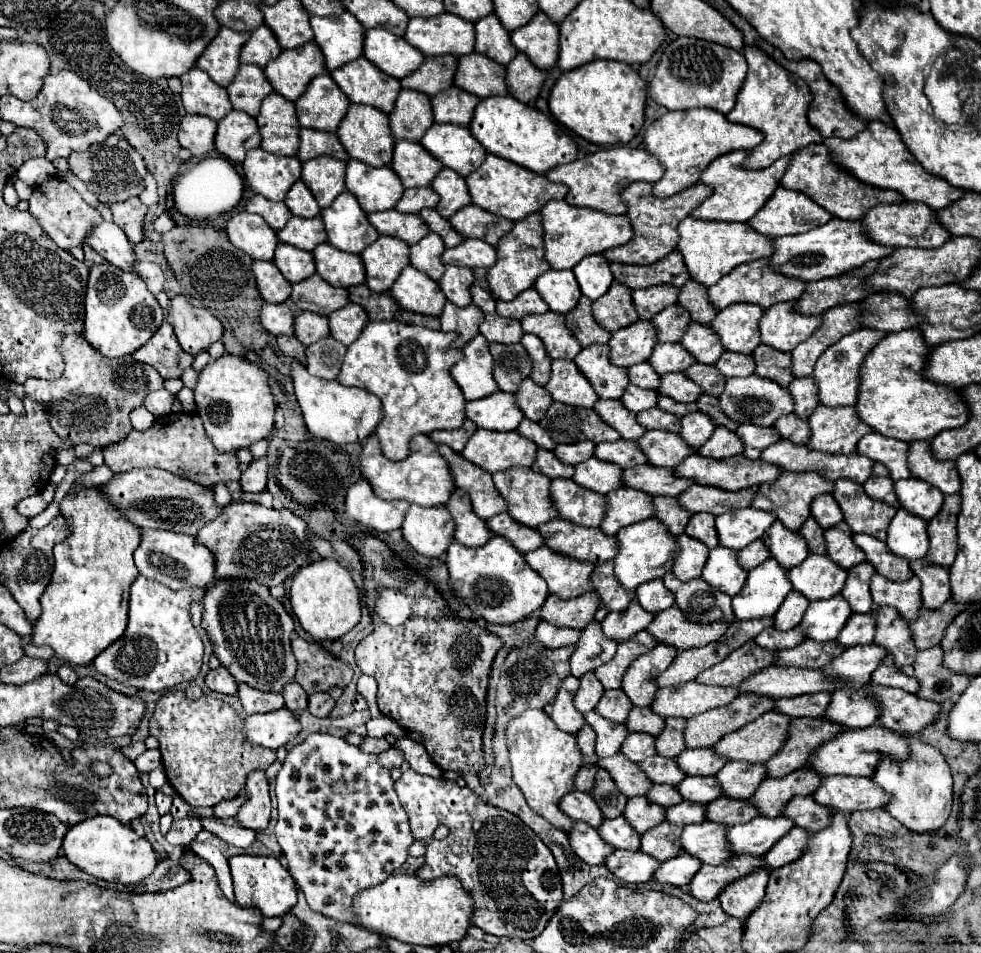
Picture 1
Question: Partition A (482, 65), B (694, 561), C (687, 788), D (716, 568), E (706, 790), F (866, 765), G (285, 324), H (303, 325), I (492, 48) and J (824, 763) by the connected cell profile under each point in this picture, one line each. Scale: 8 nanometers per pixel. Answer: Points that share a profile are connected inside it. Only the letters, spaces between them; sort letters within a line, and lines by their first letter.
A
B
C E
D
F J
G
H
I

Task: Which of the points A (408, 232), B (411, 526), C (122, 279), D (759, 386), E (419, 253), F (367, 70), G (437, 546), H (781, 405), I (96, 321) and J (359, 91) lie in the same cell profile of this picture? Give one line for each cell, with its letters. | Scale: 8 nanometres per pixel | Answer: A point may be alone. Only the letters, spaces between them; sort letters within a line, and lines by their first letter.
A
B G
C I
D H
E
F J

